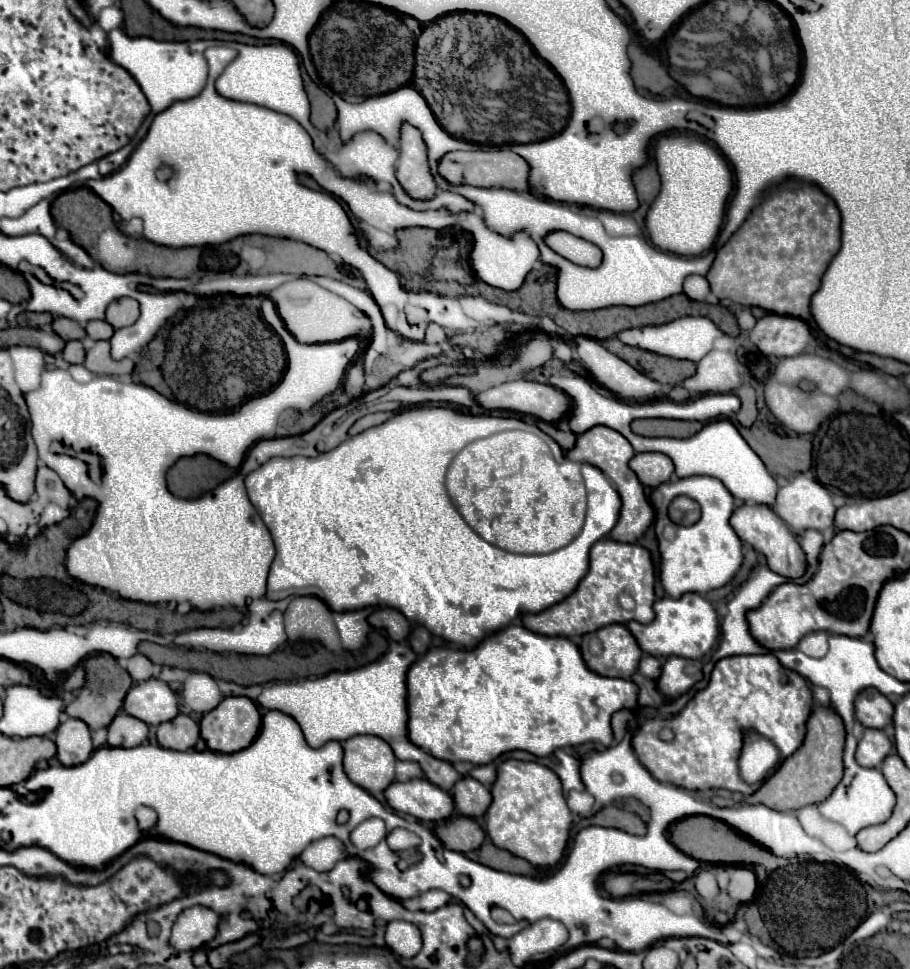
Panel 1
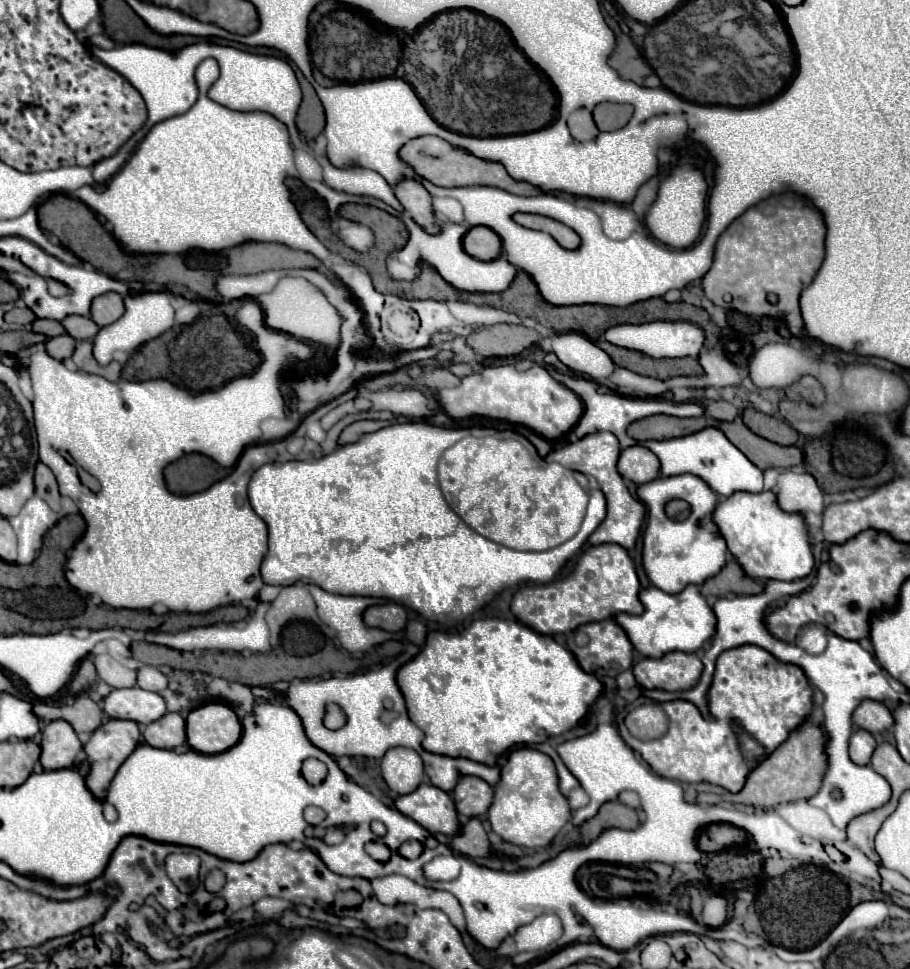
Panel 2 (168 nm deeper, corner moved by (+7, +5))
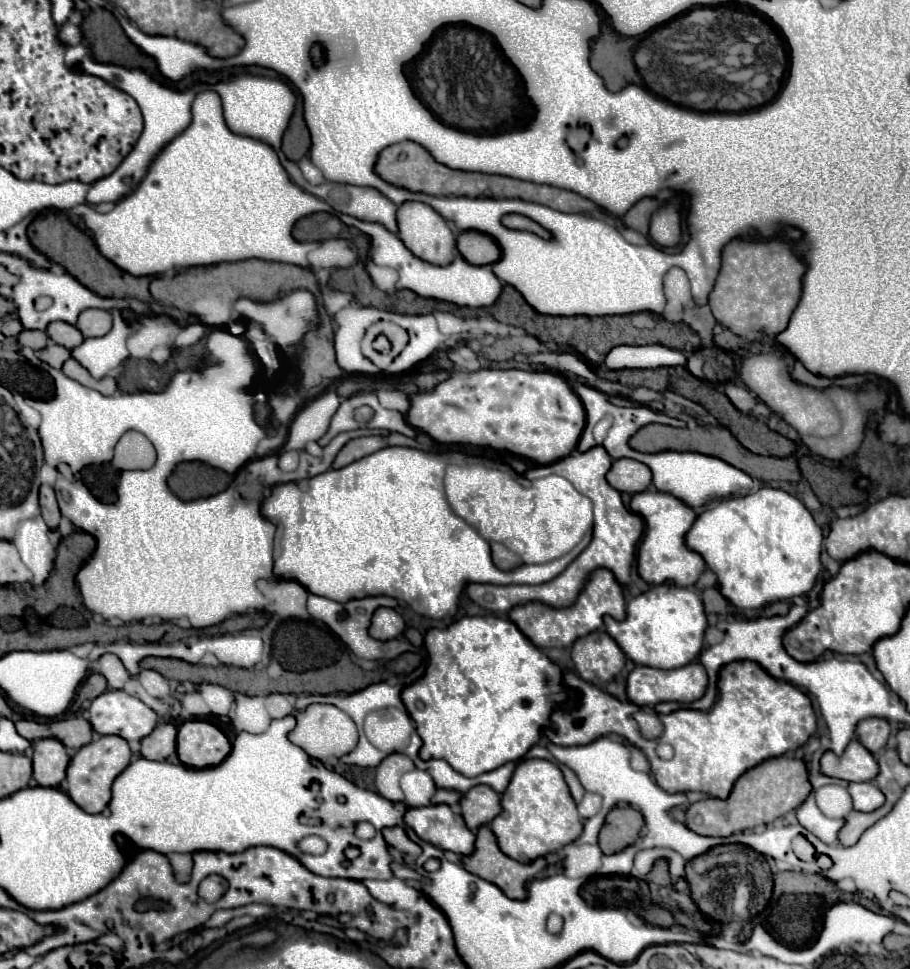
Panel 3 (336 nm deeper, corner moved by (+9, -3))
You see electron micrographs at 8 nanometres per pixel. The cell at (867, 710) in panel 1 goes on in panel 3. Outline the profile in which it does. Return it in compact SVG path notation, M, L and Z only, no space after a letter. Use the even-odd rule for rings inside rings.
M869 717L869 719L863 719L857 723L857 735L859 735L859 741L871 751L871 753L877 753L885 747L887 743L887 737L889 737L889 723L887 719L881 719L881 717Z

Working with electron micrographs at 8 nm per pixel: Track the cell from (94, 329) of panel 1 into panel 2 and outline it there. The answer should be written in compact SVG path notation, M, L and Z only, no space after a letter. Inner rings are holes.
M69 315L61 321L61 325L65 327L65 331L77 339L77 341L85 341L85 339L93 339L99 331L99 327L89 319L89 317L79 317L79 315Z

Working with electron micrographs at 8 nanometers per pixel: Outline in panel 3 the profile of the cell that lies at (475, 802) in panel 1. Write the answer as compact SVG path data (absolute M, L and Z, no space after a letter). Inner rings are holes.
M479 785L479 787L473 787L471 791L467 791L461 797L459 807L461 807L461 815L471 831L477 831L481 825L489 825L491 819L495 819L495 815L499 815L499 811L501 811L499 795L495 791L491 791L491 787L487 787L487 785Z

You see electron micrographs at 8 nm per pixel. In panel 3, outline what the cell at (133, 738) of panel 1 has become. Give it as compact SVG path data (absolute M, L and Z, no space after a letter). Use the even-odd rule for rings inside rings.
M103 735L95 741L91 741L89 745L81 747L69 767L67 767L67 781L69 781L69 797L87 813L101 813L105 811L105 807L111 801L111 785L115 781L117 775L123 773L123 769L129 765L131 761L131 749L129 743L119 737L119 735Z

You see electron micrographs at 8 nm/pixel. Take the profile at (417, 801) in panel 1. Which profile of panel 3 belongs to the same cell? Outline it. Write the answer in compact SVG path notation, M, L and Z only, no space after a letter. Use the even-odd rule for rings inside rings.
M445 803L409 807L405 813L405 825L411 827L423 841L439 849L459 855L469 855L473 851L475 835L467 829L463 817L457 817Z

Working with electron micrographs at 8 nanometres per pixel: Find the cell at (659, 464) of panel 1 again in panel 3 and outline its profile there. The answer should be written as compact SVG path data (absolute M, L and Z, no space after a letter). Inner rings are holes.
M617 459L607 481L621 493L639 493L651 485L651 469L635 459Z

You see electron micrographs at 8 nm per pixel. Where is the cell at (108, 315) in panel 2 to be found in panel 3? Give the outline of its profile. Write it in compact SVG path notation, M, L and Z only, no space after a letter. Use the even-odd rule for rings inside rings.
M87 309L79 315L77 329L85 337L103 337L113 327L113 317L105 309Z

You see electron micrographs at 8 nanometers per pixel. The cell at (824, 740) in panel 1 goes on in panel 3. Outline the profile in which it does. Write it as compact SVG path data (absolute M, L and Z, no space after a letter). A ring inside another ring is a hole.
M795 755L773 757L745 771L737 779L731 795L725 801L709 797L705 801L693 803L687 809L687 827L691 827L699 835L729 837L743 829L773 823L775 819L797 809L809 797L809 793L811 793L811 783L809 783L805 761L797 759Z

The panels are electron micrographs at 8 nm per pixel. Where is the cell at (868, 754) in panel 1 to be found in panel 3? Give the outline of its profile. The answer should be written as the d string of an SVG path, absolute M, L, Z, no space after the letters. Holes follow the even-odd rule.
M853 739L845 753L831 761L829 765L829 751L821 757L821 771L831 777L839 777L845 781L871 781L879 773L877 761L873 755L857 741Z

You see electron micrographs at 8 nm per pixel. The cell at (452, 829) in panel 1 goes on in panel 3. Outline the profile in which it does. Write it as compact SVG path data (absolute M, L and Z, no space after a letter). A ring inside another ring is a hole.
M483 825L479 831L477 831L477 839L475 839L475 851L471 855L465 855L463 857L463 867L479 877L485 877L487 881L499 885L511 899L525 899L525 885L527 885L527 879L535 877L543 867L547 865L547 861L541 857L541 859L535 859L531 863L519 863L511 857L507 857L499 847L497 847L497 841L495 841L495 835L491 833L491 829L487 825Z

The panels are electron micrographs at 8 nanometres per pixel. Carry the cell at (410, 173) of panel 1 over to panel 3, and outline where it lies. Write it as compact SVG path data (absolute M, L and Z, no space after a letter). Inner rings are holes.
M405 201L397 209L397 219L399 219L399 237L403 243L421 259L435 263L435 265L447 265L455 257L455 237L449 231L445 219L429 205L419 203L419 201Z

